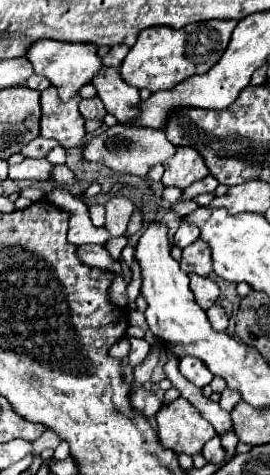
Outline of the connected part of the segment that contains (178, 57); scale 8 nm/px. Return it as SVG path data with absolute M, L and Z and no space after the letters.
M201 21L201 23L191 23L183 29L169 29L169 27L149 27L145 31L139 33L137 43L131 47L131 53L125 57L125 61L121 63L121 77L125 83L143 89L147 87L149 91L163 91L163 89L173 89L177 83L181 83L183 79L191 77L191 75L201 75L205 71L209 71L223 55L223 51L229 45L231 33L235 29L237 21Z

